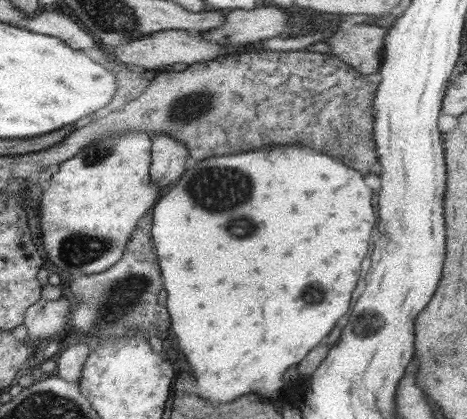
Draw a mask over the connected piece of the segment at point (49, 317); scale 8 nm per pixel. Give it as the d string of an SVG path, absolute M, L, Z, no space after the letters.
M61 296L57 300L42 299L30 306L24 326L30 337L38 339L57 338L69 324L70 310L75 308L72 298Z

